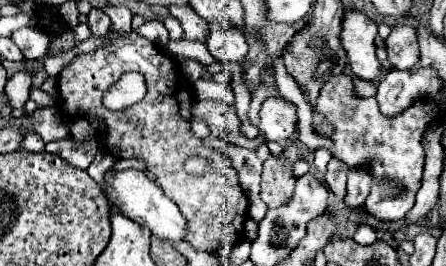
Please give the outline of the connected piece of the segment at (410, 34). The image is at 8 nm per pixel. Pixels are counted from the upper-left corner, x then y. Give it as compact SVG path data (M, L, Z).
M396 25L384 43L394 69L410 69L416 65L420 53L420 47L416 45L416 29L410 25Z

